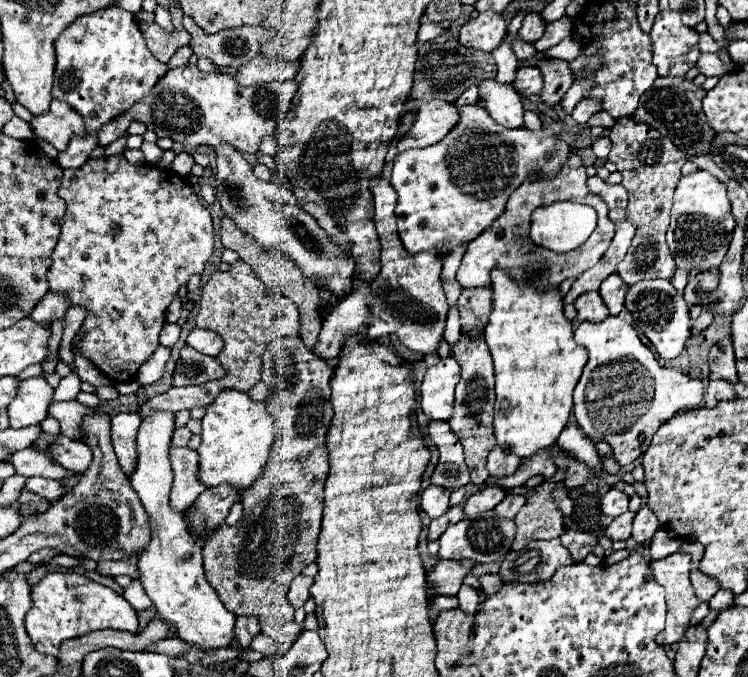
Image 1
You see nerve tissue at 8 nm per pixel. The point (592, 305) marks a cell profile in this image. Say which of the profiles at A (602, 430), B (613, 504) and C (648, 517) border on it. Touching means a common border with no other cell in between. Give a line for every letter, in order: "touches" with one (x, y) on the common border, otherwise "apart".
A: touches (595, 321)
B: apart
C: apart

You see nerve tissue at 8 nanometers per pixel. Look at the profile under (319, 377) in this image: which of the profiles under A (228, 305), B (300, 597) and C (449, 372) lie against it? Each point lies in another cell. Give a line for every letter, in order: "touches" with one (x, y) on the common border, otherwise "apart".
A: touches (265, 349)
B: touches (288, 592)
C: apart

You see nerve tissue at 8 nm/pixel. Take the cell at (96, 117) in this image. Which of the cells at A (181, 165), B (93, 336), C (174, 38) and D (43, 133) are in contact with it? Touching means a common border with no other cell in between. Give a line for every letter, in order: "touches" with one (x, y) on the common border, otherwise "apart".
A: apart
B: touches (77, 167)
C: touches (148, 46)
D: touches (80, 115)

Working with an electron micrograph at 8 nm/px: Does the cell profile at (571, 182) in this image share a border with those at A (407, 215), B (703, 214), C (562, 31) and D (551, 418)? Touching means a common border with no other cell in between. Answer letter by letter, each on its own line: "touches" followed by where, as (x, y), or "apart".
A: touches (519, 187)
B: apart
C: apart
D: touches (518, 280)

